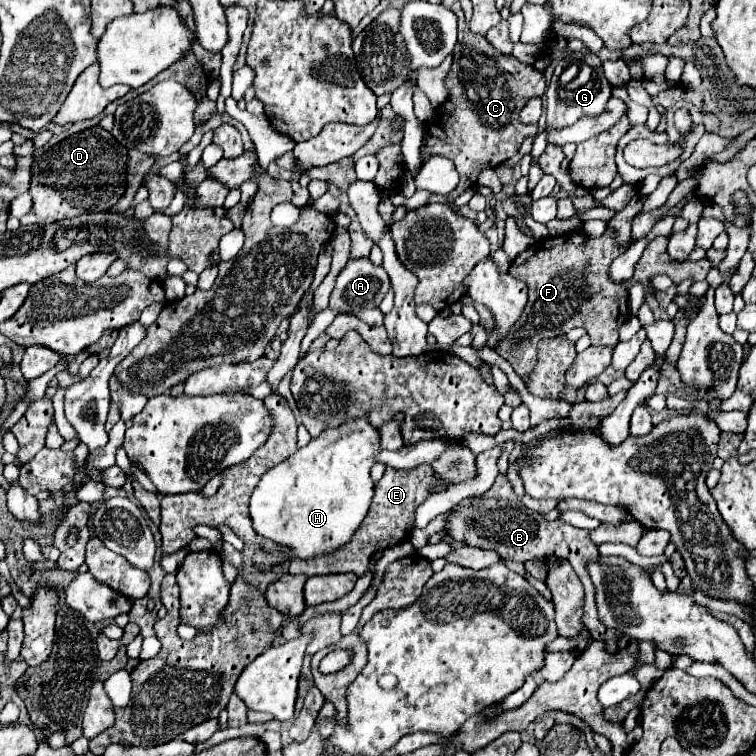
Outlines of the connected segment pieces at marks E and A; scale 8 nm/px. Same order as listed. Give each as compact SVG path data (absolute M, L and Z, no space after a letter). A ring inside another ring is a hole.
M424 464L420 468L412 470L396 470L396 468L386 468L384 476L380 482L376 482L376 494L372 498L370 510L366 518L362 520L360 528L354 532L350 542L340 546L336 552L314 556L308 560L302 558L292 558L290 572L292 574L306 574L306 576L318 576L318 574L336 574L336 572L354 572L354 574L364 574L368 568L368 560L376 552L384 552L386 548L392 548L396 544L402 544L404 540L410 538L414 530L414 512L416 508L432 494L444 492L452 486L452 482L444 482L432 466Z
M354 258L338 274L330 294L330 308L346 312L376 308L388 290L390 278L382 266L372 264L370 258Z

